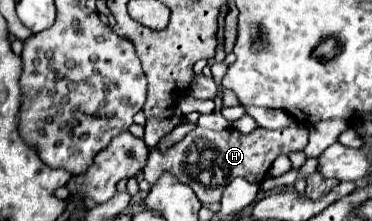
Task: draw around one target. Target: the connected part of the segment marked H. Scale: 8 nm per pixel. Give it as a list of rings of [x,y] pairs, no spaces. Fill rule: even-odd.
[[[295,123],[281,131],[269,131],[269,129],[257,127],[255,131],[251,131],[247,135],[239,133],[233,127],[223,129],[223,131],[195,127],[191,133],[185,135],[183,141],[173,145],[165,155],[153,149],[149,153],[143,175],[153,185],[163,171],[171,171],[171,173],[175,173],[175,177],[179,177],[179,181],[191,185],[191,189],[195,191],[197,199],[203,205],[213,205],[213,203],[221,201],[223,189],[235,177],[243,177],[249,183],[261,183],[265,179],[271,163],[275,161],[275,157],[305,149],[305,145],[307,145],[307,127],[301,123]],[[191,147],[197,147],[195,155],[189,153]]]

